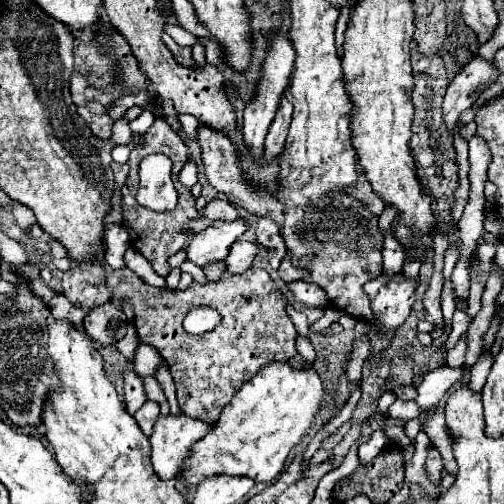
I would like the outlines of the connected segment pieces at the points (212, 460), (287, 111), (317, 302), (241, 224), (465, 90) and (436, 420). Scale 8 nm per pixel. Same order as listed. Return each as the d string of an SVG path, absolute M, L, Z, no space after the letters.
M287 363L263 367L237 391L215 421L213 431L193 445L177 477L191 485L199 485L201 479L217 475L237 475L249 477L255 483L271 483L283 471L289 451L301 443L313 419L319 415L323 395L325 389L315 369L291 369Z
M281 99L281 107L279 107L277 117L275 117L273 125L269 127L269 133L267 133L267 139L265 139L265 159L267 159L267 163L271 163L283 151L283 145L285 145L285 139L287 139L287 129L289 129L289 123L291 123L291 111L293 111L293 105L287 99Z
M293 281L289 283L289 289L293 293L293 297L301 303L305 303L307 307L325 307L329 303L327 293L315 285L315 283L307 283L307 281Z
M235 219L231 223L213 221L207 229L193 235L189 245L185 247L187 261L205 269L215 261L223 261L229 253L229 247L237 237L247 231L247 223L243 219Z
M477 57L469 61L469 65L453 79L453 85L449 83L445 101L443 101L443 119L449 127L449 131L455 129L459 115L473 107L477 97L495 83L499 71L493 63L487 63L485 59Z
M439 411L427 415L427 419L423 421L423 429L427 431L431 443L439 449L443 461L447 463L447 471L449 471L451 475L455 475L455 473L457 473L457 463L455 463L453 449L451 449L451 445L453 445L453 435L451 435L451 431L449 431L449 427L447 427L447 423L445 423L445 415L439 413Z

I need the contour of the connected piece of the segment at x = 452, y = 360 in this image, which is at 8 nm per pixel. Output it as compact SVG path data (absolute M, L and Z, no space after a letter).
M463 333L461 339L459 339L459 343L451 349L451 353L449 353L449 357L447 357L449 365L451 365L451 367L461 367L461 365L465 365L465 351L467 351L467 333Z

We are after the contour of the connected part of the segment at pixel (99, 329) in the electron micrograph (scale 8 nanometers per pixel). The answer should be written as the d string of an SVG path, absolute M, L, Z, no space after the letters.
M105 303L105 305L95 307L87 313L83 327L93 341L101 343L103 347L109 347L125 337L127 317L113 303Z

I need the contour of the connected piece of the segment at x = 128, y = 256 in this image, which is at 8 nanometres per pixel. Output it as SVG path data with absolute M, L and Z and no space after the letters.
M133 247L127 249L125 253L125 263L127 267L141 279L145 281L147 285L153 285L153 287L165 287L165 279L161 275L157 275L153 271L153 267L147 263L147 259L139 253L139 251L133 251Z

